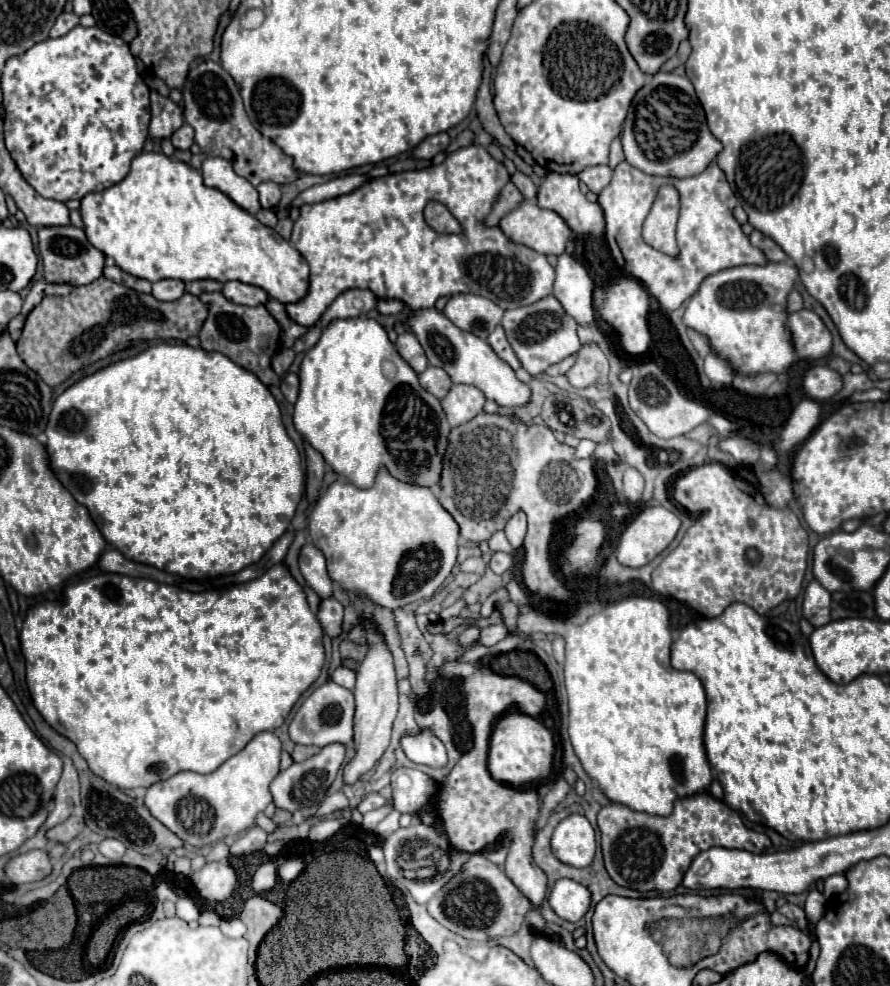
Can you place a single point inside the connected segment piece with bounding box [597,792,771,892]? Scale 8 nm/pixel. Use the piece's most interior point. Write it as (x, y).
(643, 852)

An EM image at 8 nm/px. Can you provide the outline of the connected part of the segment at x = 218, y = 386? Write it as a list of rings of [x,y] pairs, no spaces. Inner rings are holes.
[[[157,344],[137,354],[135,358],[111,364],[79,380],[53,402],[45,434],[47,434],[45,448],[51,458],[53,472],[57,474],[61,484],[71,492],[71,496],[89,510],[103,538],[111,546],[115,546],[125,558],[155,566],[159,570],[177,574],[181,578],[201,580],[201,578],[237,574],[249,564],[259,562],[261,556],[289,528],[303,496],[301,456],[297,452],[295,442],[285,432],[285,426],[281,422],[281,412],[273,394],[251,370],[241,368],[231,358],[219,352],[205,352],[201,348],[191,348],[185,344]]]

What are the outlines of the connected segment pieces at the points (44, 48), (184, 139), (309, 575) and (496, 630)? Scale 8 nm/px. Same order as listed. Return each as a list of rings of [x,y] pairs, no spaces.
[[[75,26],[69,34],[59,36],[59,38],[47,38],[45,42],[35,44],[31,50],[27,50],[21,56],[13,56],[7,60],[5,70],[3,70],[3,78],[1,78],[1,88],[3,88],[3,108],[5,108],[5,146],[11,154],[11,160],[17,164],[19,172],[23,174],[23,178],[27,180],[27,184],[31,188],[35,188],[43,198],[51,198],[51,200],[71,200],[71,198],[83,198],[89,192],[101,192],[105,188],[111,188],[113,184],[121,182],[127,172],[129,172],[129,162],[133,160],[133,156],[141,150],[145,136],[147,136],[147,128],[149,128],[149,120],[151,120],[151,112],[149,112],[149,88],[143,82],[143,78],[137,72],[137,64],[133,54],[129,52],[129,44],[123,42],[119,36],[107,34],[99,28],[85,28],[85,26]]]
[[[181,126],[181,128],[173,134],[171,142],[173,142],[173,146],[175,146],[177,150],[189,150],[191,144],[193,144],[193,132],[191,132],[191,128],[189,128],[189,126]]]
[[[307,542],[303,548],[301,548],[301,554],[299,554],[299,568],[301,568],[301,574],[305,576],[307,584],[321,596],[321,598],[327,598],[333,594],[333,582],[327,574],[327,564],[325,564],[325,558],[323,558],[323,552],[313,544],[313,542]]]
[[[499,624],[499,626],[487,626],[487,628],[481,628],[479,644],[491,648],[491,646],[495,646],[497,642],[501,642],[505,636],[507,636],[507,628],[505,628],[503,624]]]

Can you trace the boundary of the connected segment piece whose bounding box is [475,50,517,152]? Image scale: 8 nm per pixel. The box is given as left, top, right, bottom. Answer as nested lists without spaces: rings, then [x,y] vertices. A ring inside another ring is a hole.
[[[487,50],[483,52],[483,80],[481,80],[481,86],[479,86],[479,92],[477,92],[477,102],[475,102],[475,108],[477,108],[477,114],[479,114],[479,120],[483,124],[483,128],[497,138],[497,142],[509,150],[517,150],[517,144],[511,140],[511,136],[503,130],[499,118],[497,118],[497,112],[493,108],[493,96],[489,92],[489,76],[491,76],[491,64],[487,62]]]

